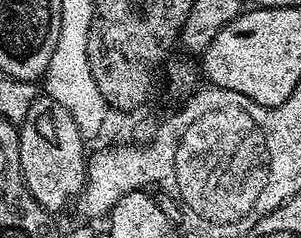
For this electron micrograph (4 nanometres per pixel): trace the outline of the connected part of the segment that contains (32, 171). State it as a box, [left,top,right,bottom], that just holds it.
[18,95,86,215]

